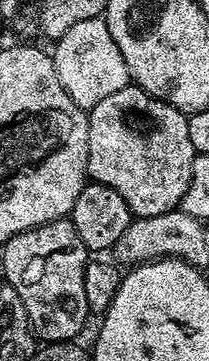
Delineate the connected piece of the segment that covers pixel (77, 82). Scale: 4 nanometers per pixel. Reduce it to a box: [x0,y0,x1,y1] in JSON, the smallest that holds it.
[51,18,130,109]

